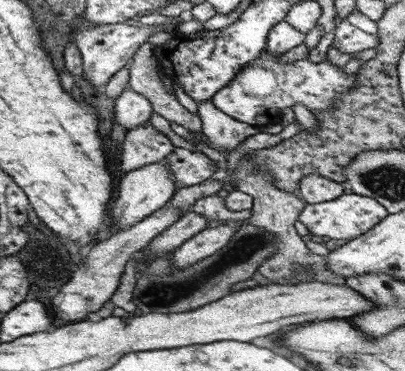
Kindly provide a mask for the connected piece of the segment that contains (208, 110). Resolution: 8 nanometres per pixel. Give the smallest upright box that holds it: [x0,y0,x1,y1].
[196,99,258,153]

